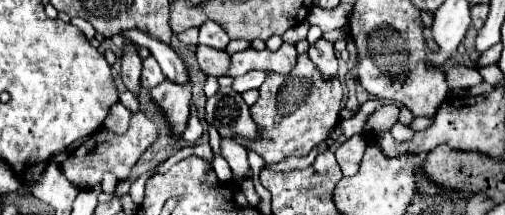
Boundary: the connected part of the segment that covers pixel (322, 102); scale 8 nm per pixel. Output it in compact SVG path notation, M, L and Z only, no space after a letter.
M299 55L295 69L287 77L269 73L259 93L259 101L251 105L251 117L257 121L257 129L261 129L261 139L241 141L241 145L257 151L269 165L277 165L285 157L305 157L317 143L329 137L329 129L339 121L341 83L337 79L323 81L307 55Z

